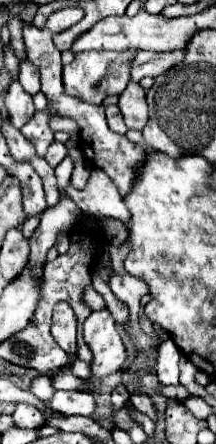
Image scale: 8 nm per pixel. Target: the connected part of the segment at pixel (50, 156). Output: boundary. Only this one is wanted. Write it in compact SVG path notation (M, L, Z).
M53 141L47 149L47 155L45 155L45 161L51 165L51 167L57 167L63 157L67 155L67 145L65 143L59 143L59 141Z

